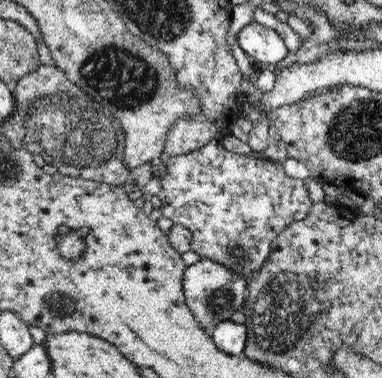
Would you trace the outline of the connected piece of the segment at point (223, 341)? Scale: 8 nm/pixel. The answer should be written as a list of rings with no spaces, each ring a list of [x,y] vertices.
[[[232,320],[218,323],[210,331],[210,337],[217,349],[230,356],[243,356],[247,339],[245,324],[237,324]]]

